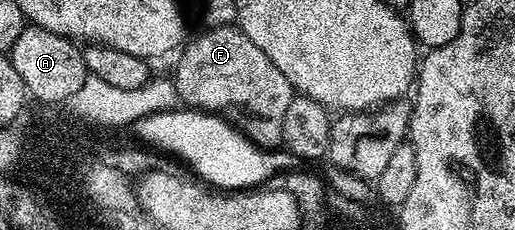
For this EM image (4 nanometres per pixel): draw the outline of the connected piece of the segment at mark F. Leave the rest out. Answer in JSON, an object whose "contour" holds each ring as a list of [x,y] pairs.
{"contour":[[[214,25],[206,30],[210,31],[191,38],[177,56],[178,68],[172,78],[179,100],[187,108],[209,112],[233,124],[257,147],[281,148],[284,112],[296,94],[288,77],[237,25]]]}

